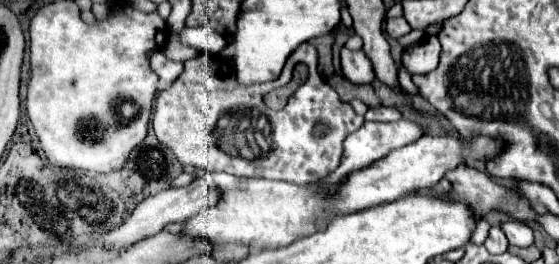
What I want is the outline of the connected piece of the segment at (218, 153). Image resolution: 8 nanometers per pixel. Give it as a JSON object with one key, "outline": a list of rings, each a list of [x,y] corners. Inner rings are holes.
{"outline":[[[309,42],[293,50],[277,80],[249,88],[237,84],[233,70],[227,66],[227,62],[221,56],[215,58],[203,52],[197,58],[187,60],[183,74],[173,82],[173,86],[157,94],[155,112],[153,112],[153,128],[157,138],[161,140],[161,144],[173,150],[173,154],[183,166],[197,166],[207,172],[223,170],[239,176],[269,176],[289,182],[319,182],[321,178],[327,178],[333,170],[337,170],[337,166],[341,164],[341,150],[345,138],[351,132],[359,130],[363,122],[365,122],[363,116],[357,116],[351,104],[341,102],[337,92],[319,76],[317,50]],[[299,62],[303,62],[309,68],[307,82],[297,88],[297,92],[289,98],[287,106],[281,112],[267,108],[263,96],[279,86],[285,86],[291,80],[293,66]],[[317,124],[325,126],[321,134],[315,130]]]}

